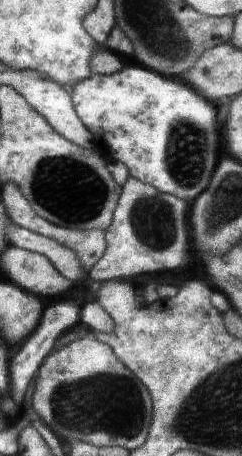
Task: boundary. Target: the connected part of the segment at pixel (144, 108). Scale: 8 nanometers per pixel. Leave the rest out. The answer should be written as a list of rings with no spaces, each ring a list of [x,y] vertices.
[[[136,63],[123,66],[114,74],[91,75],[73,87],[71,97],[76,114],[95,138],[96,148],[106,159],[123,163],[131,177],[186,202],[194,201],[207,189],[219,157],[219,115],[213,103],[193,87]]]

